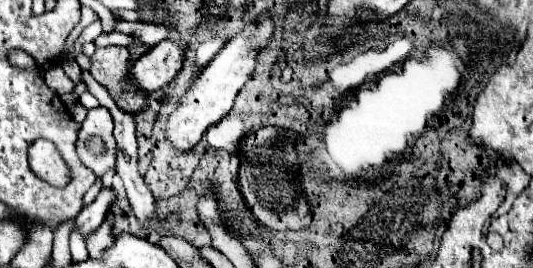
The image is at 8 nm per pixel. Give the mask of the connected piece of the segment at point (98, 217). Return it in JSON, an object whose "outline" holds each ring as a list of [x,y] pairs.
{"outline":[[[102,188],[100,194],[96,196],[96,200],[92,204],[88,204],[76,218],[74,228],[76,232],[82,234],[84,240],[88,240],[88,236],[104,222],[108,210],[110,210],[110,202],[112,202],[112,190]]]}

